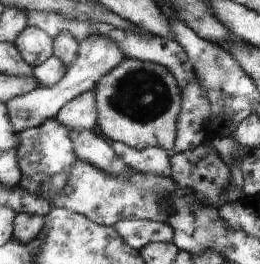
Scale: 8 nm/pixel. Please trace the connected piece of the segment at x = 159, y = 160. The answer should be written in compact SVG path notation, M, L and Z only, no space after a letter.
M121 142L112 143L112 147L116 151L116 156L134 170L144 174L171 175L170 153L164 149L151 146L140 150L130 148Z

